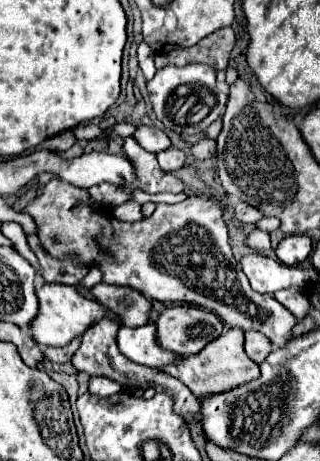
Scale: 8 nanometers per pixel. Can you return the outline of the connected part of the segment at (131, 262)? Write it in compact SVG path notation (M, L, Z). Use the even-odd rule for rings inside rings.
M51 179L43 187L41 195L37 195L25 207L25 211L35 219L39 227L39 239L51 255L71 255L89 267L95 265L103 271L103 281L107 283L135 287L145 297L157 299L161 303L187 303L213 311L231 327L241 327L243 331L255 329L263 333L275 347L283 347L293 337L291 327L297 323L297 319L281 303L275 303L273 295L261 295L251 289L245 273L239 267L239 261L235 261L229 249L229 235L227 225L223 221L223 209L215 201L189 197L175 205L161 203L157 205L151 217L135 223L123 223L117 221L111 213L105 215L85 189L69 185L63 179Z

